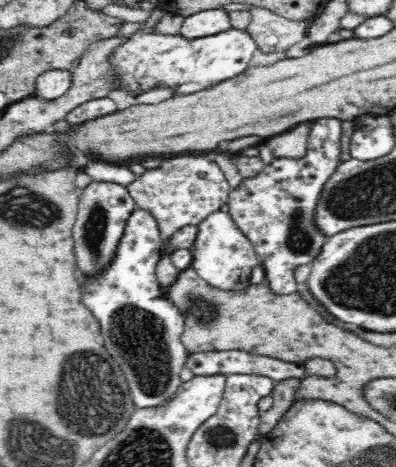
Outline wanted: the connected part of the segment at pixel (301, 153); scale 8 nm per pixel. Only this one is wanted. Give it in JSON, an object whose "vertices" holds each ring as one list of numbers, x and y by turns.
{"vertices":[[310,122,300,123,292,130,267,139,265,144,272,150,274,158,303,158,308,151,312,126,313,123]]}

